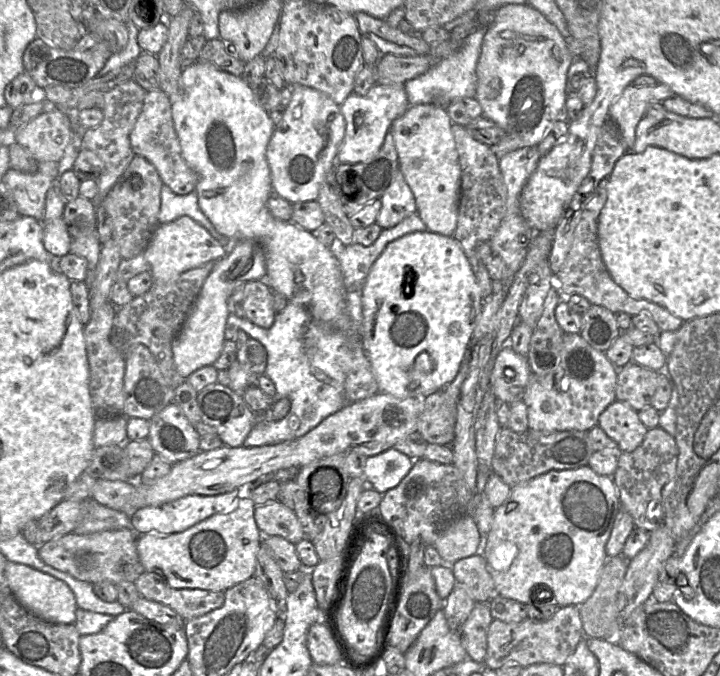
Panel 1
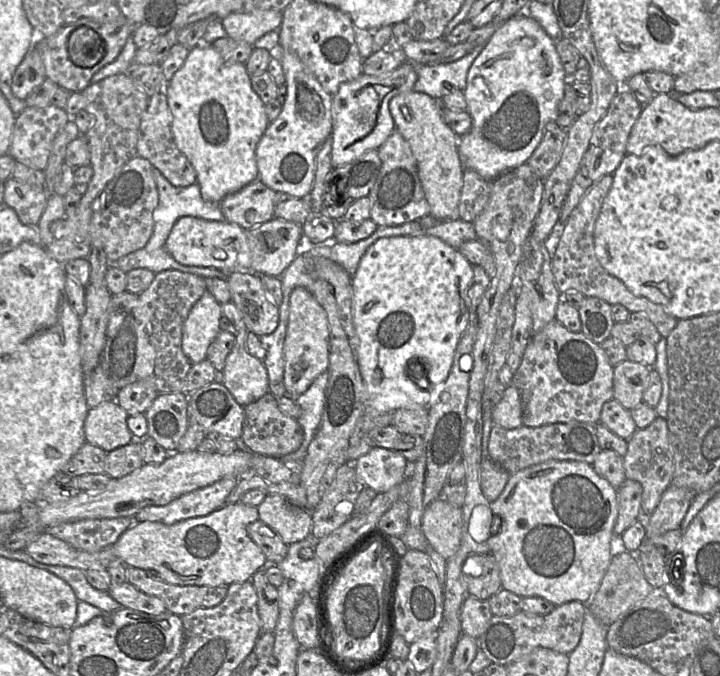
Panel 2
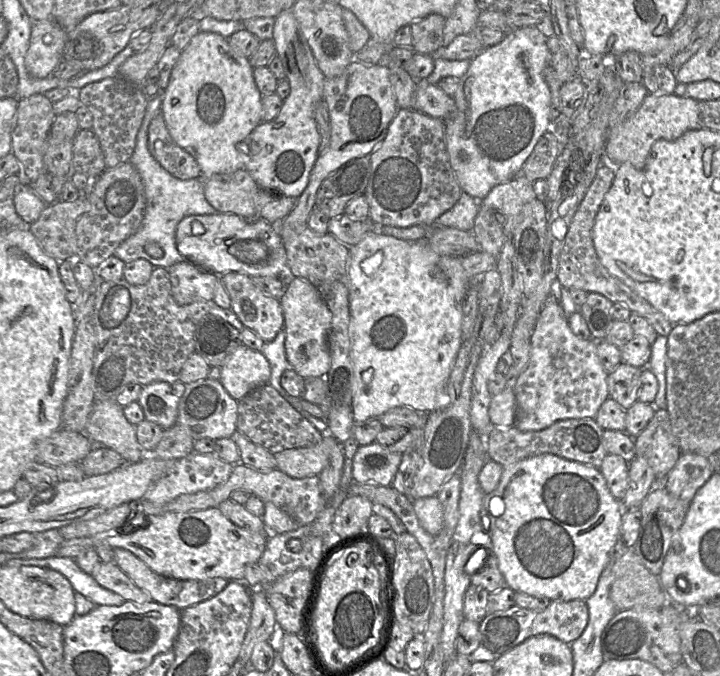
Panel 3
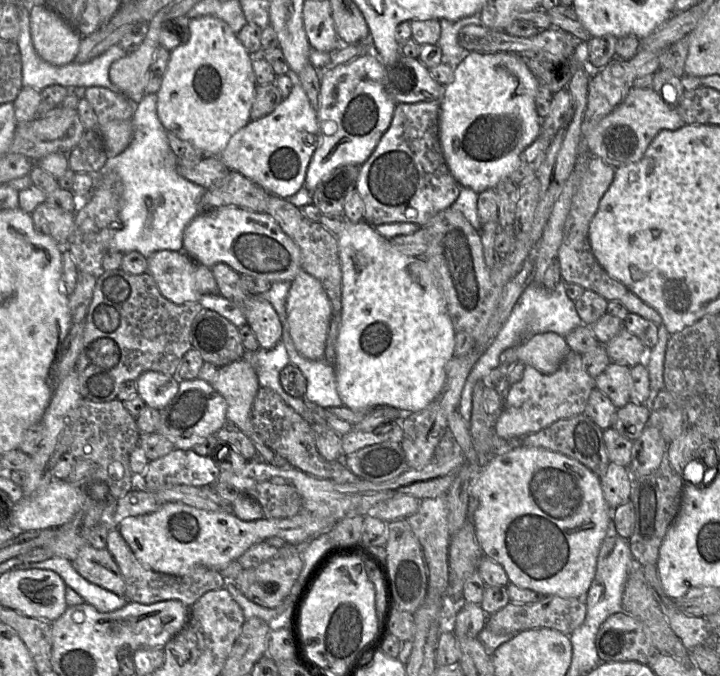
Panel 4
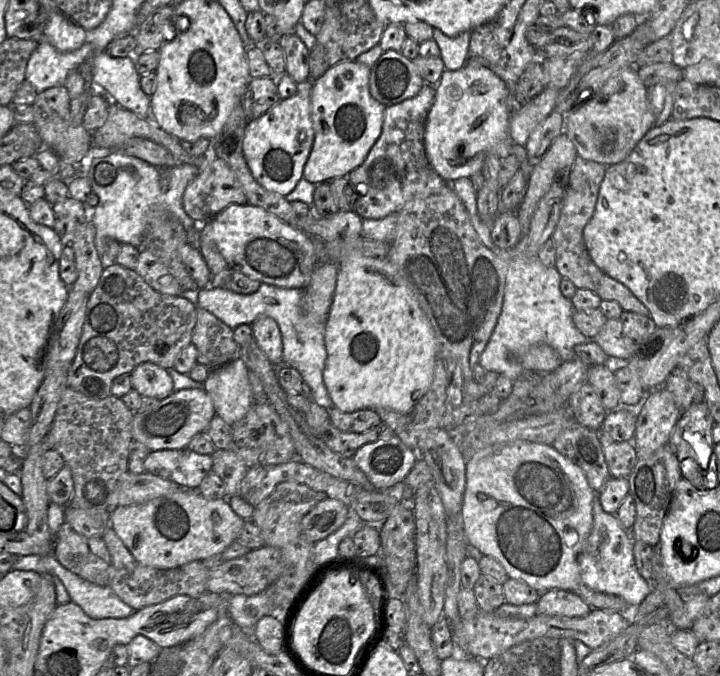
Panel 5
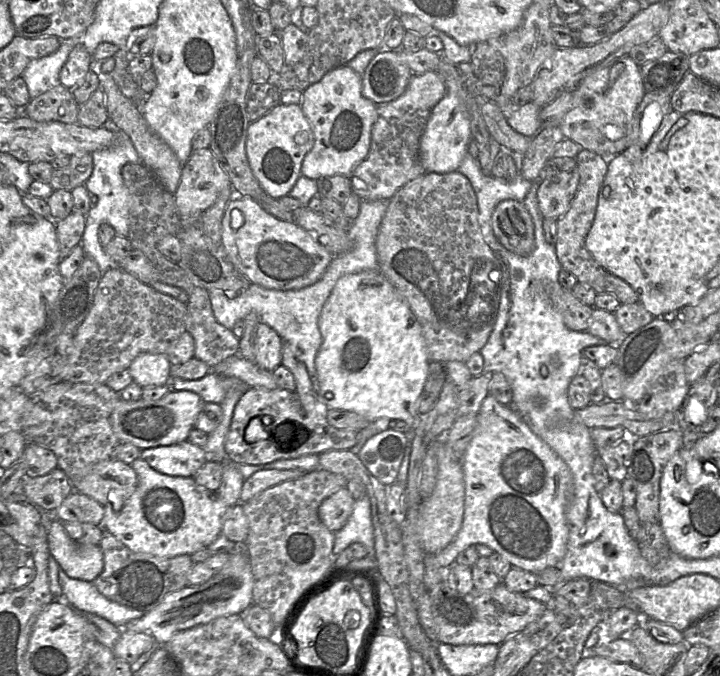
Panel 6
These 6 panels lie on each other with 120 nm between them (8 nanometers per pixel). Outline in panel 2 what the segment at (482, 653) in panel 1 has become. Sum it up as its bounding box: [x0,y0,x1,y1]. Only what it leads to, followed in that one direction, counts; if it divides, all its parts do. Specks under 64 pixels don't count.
[460,596,493,639]

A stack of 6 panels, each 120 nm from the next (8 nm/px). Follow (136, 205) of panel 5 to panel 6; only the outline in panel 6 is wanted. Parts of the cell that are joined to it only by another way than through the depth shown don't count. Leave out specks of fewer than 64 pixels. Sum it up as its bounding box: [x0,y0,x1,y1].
[79,122,141,274]

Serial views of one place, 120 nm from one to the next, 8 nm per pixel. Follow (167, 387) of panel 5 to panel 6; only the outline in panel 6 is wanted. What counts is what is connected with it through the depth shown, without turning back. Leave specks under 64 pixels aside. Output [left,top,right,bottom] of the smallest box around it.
[128,352,170,388]

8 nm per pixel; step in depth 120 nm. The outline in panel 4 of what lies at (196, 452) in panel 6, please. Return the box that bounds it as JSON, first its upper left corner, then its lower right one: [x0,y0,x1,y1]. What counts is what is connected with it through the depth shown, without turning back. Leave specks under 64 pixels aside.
[132,448,220,490]

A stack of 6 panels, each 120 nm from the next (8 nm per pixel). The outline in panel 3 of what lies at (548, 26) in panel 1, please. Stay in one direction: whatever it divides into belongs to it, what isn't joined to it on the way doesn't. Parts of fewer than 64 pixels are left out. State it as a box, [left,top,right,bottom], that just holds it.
[445,26,550,200]

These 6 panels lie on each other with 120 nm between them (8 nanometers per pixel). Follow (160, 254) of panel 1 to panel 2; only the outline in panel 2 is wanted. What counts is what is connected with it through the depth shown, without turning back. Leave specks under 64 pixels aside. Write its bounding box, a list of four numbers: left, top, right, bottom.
[165,216,247,277]

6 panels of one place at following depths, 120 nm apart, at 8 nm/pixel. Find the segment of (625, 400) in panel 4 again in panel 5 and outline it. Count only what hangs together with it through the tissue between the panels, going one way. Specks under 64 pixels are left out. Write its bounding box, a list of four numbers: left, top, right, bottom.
[587,359,628,411]

